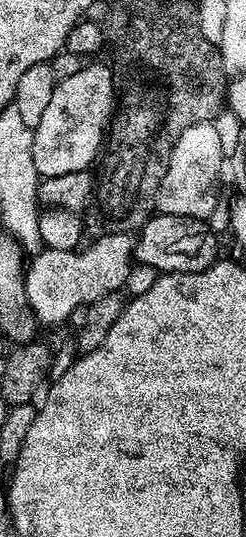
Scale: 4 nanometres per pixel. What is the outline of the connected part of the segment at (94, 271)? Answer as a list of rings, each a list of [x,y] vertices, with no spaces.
[[[115,233],[98,236],[89,246],[57,251],[44,248],[28,262],[25,271],[27,303],[42,326],[57,325],[73,312],[89,305],[103,295],[118,292],[129,277],[129,268],[134,268],[135,258],[133,233]]]

